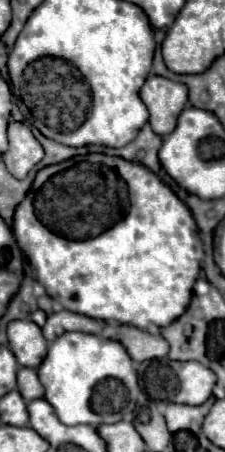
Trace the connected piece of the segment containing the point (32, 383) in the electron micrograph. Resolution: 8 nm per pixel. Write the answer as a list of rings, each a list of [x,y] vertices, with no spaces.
[[[20,368],[18,370],[18,392],[26,402],[42,398],[44,390],[42,384],[38,382],[38,374],[34,368]]]

